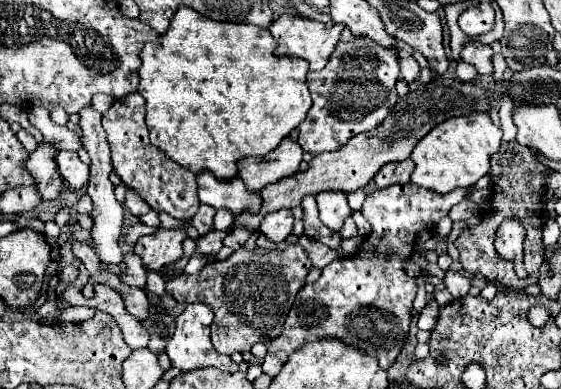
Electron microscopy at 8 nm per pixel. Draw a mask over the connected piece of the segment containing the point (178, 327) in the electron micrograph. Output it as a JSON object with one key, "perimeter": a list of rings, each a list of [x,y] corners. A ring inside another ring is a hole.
{"perimeter":[[[191,303],[187,305],[187,309],[175,319],[175,333],[171,337],[171,341],[167,343],[167,355],[171,359],[171,365],[179,371],[193,371],[193,369],[205,369],[205,367],[217,367],[221,371],[227,373],[235,373],[239,367],[237,363],[231,361],[231,357],[221,355],[213,349],[211,339],[209,339],[209,327],[213,323],[213,311],[207,305],[199,305],[199,303]]]}

